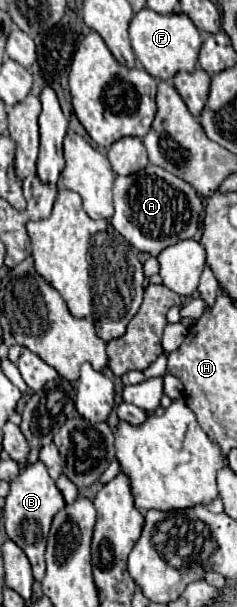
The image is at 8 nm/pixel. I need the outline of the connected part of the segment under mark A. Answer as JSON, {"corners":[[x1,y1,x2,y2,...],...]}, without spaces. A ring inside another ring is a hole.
{"corners":[[147,164,135,174,115,178,113,208,113,228,137,250,157,256,163,248,177,244,179,240,193,238,197,234,203,204,189,182,181,180,161,166]]}

